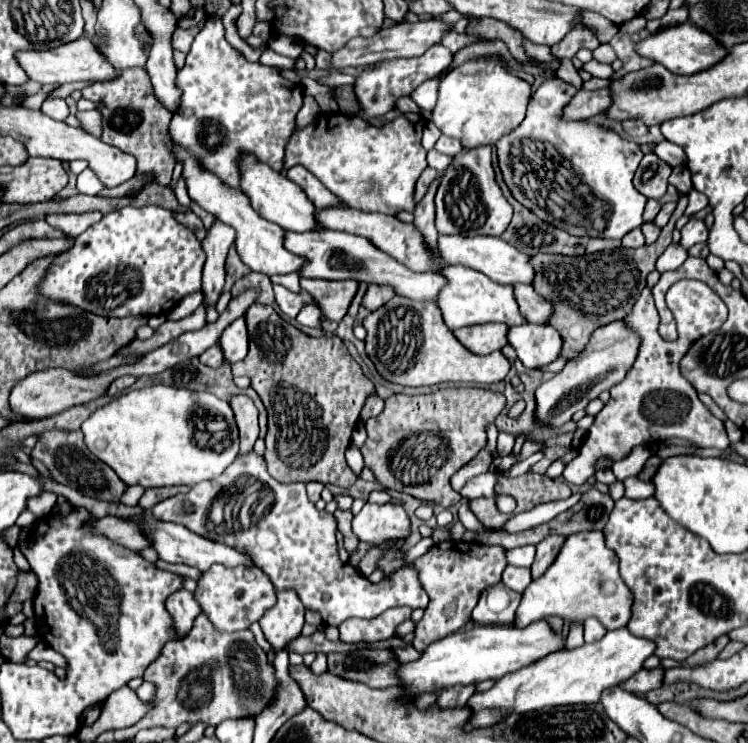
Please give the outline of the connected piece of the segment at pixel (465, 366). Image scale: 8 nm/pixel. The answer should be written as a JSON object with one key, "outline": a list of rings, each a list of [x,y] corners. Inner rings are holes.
{"outline":[[[402,295],[392,297],[386,305],[372,311],[364,323],[368,331],[368,357],[378,373],[390,383],[404,387],[422,387],[436,383],[498,383],[510,371],[510,361],[502,351],[492,355],[474,355],[444,325],[440,309],[434,301],[412,301]]]}

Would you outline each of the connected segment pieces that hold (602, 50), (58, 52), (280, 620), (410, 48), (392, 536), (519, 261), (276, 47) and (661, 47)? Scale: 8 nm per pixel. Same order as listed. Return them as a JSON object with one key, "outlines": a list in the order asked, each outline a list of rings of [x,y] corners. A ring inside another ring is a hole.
{"outlines":[[[[602,43],[598,49],[594,49],[592,55],[594,55],[594,59],[598,63],[608,63],[608,65],[612,65],[612,61],[616,59],[616,53],[614,53],[614,49],[608,43]]],[[[80,37],[72,43],[64,43],[54,49],[40,51],[20,51],[16,53],[16,61],[26,71],[26,75],[38,83],[74,83],[74,81],[112,81],[116,77],[116,69],[108,63],[108,59],[96,49],[96,45]]],[[[280,591],[278,603],[260,619],[266,641],[276,649],[286,649],[288,641],[296,639],[304,625],[304,605],[294,591]]],[[[426,19],[418,23],[400,23],[392,27],[382,27],[376,35],[364,39],[356,37],[344,45],[344,49],[338,49],[332,55],[332,65],[334,67],[362,67],[362,65],[374,65],[380,61],[390,61],[390,59],[400,59],[400,57],[418,57],[432,45],[442,43],[444,35],[454,31],[452,23],[440,21],[440,19]]],[[[366,503],[354,517],[352,531],[362,543],[390,545],[410,537],[410,519],[402,505]]],[[[440,235],[438,237],[438,249],[440,249],[440,259],[448,263],[460,263],[464,267],[476,269],[490,277],[492,281],[514,285],[514,283],[532,283],[534,279],[534,269],[530,265],[530,257],[520,253],[516,247],[506,243],[500,237],[462,237],[462,235]]],[[[272,37],[270,49],[276,51],[278,55],[298,59],[304,51],[304,44],[298,39],[292,39],[292,37]]],[[[686,21],[682,25],[666,27],[666,29],[652,33],[646,39],[640,39],[636,43],[636,53],[640,57],[646,57],[654,63],[664,65],[668,71],[672,71],[676,75],[692,75],[692,73],[698,73],[702,69],[708,69],[710,65],[716,65],[718,61],[722,61],[726,57],[728,51],[712,35],[700,31],[698,27],[694,27]]]]}

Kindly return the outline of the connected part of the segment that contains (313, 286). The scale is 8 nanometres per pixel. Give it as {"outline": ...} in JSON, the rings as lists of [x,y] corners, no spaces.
{"outline":[[[302,277],[300,287],[314,297],[330,321],[342,321],[358,291],[358,281],[320,281]]]}

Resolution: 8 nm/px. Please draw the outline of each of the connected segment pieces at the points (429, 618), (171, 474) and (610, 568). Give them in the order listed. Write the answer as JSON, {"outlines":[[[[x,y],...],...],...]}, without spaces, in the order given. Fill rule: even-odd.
{"outlines":[[[[444,541],[434,545],[420,559],[416,559],[414,567],[418,569],[422,587],[430,597],[430,603],[424,609],[424,617],[418,623],[412,641],[412,647],[422,653],[432,641],[448,637],[448,633],[460,631],[472,619],[472,609],[476,607],[480,593],[502,581],[502,571],[508,567],[508,561],[506,561],[506,549],[498,545]]],[[[152,385],[144,389],[130,391],[126,395],[120,395],[112,403],[96,409],[90,419],[82,423],[82,433],[86,437],[88,449],[102,459],[108,467],[116,471],[116,475],[126,483],[126,485],[142,485],[142,487],[168,487],[168,485],[198,485],[200,481],[216,479],[234,459],[238,453],[238,437],[236,437],[236,423],[234,423],[234,413],[230,405],[222,399],[216,399],[212,393],[194,393],[188,389],[176,389],[176,387],[166,387],[166,385]],[[198,409],[204,409],[210,415],[222,415],[230,429],[234,443],[230,449],[216,453],[216,451],[202,451],[194,443],[194,413]]],[[[584,531],[570,535],[556,561],[548,571],[528,585],[522,603],[516,611],[514,625],[530,625],[548,615],[558,615],[566,621],[584,621],[586,617],[596,617],[606,629],[620,629],[630,619],[632,593],[624,585],[618,573],[616,553],[606,547],[602,531]]]]}

